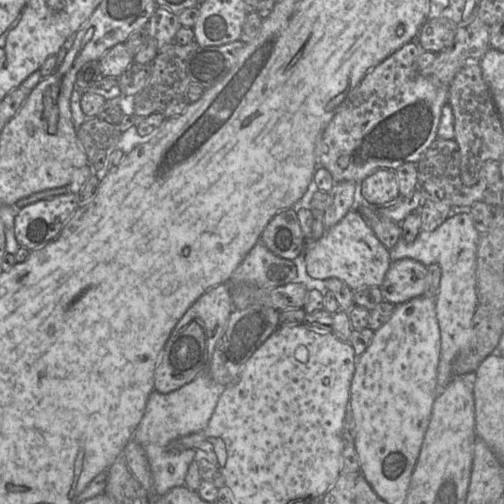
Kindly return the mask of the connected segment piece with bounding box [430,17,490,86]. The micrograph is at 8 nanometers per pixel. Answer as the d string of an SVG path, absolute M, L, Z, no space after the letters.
M478 17L466 26L459 26L453 44L437 53L430 77L449 86L464 66L480 63L490 48L489 29Z

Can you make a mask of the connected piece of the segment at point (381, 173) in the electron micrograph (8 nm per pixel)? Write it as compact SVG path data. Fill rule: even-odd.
M378 169L359 183L360 198L364 203L384 205L400 195L396 171L393 169Z

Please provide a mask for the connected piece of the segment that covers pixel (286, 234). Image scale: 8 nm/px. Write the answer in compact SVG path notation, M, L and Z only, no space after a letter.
M294 208L277 213L262 232L260 241L274 254L294 260L303 256L305 236Z

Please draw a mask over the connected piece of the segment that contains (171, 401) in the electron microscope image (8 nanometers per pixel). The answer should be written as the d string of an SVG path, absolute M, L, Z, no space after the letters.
M206 369L191 382L175 391L162 394L153 390L150 393L144 415L134 431L132 439L142 446L148 458L156 497L166 494L174 487L185 485L188 468L198 457L199 452L195 449L168 451L168 445L180 437L204 429L224 389L224 386L212 379Z

